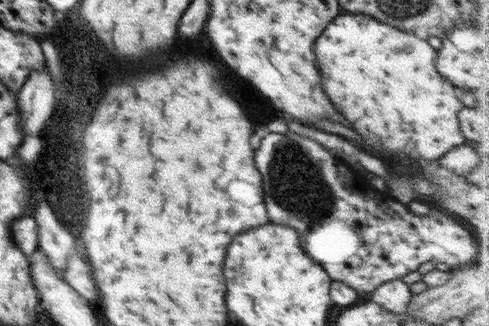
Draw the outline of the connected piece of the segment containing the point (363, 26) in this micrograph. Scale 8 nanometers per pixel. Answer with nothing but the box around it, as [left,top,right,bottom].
[316,12,469,160]

